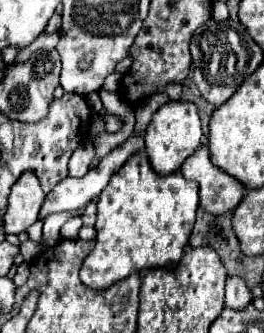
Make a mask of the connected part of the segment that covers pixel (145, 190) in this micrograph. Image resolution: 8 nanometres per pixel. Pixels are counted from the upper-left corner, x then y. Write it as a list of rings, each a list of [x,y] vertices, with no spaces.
[[[144,152],[134,154],[120,170],[112,176],[108,186],[102,190],[98,198],[98,216],[96,216],[96,246],[86,256],[80,268],[80,280],[84,286],[94,290],[110,288],[114,282],[128,278],[134,272],[142,272],[148,268],[174,268],[178,266],[184,248],[188,244],[194,220],[198,210],[198,186],[174,172],[170,176],[158,176],[150,168],[148,156]]]

